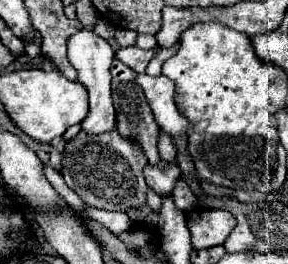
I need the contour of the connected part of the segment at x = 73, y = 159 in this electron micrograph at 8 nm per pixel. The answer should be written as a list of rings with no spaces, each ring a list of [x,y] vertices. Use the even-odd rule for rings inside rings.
[[[115,128],[97,136],[81,130],[73,140],[65,144],[61,176],[87,206],[103,210],[129,210],[129,206],[143,206],[147,200],[147,184],[143,178],[145,164],[147,158],[141,150],[141,144],[119,136]]]

